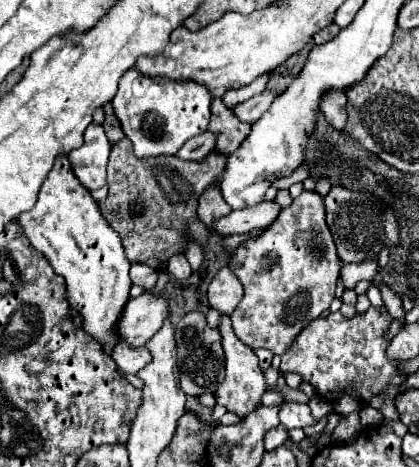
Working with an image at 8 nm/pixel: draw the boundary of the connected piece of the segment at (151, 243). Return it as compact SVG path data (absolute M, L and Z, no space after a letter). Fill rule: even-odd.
M122 138L112 146L108 160L108 196L98 202L104 220L122 238L126 256L130 262L142 262L156 270L164 270L168 258L182 252L184 224L190 224L194 238L206 244L210 232L198 220L196 206L200 194L220 176L226 164L226 154L210 152L200 162L184 162L178 156L158 156L150 160L138 160L132 152L128 138ZM142 202L144 212L138 218L130 216L130 204Z

